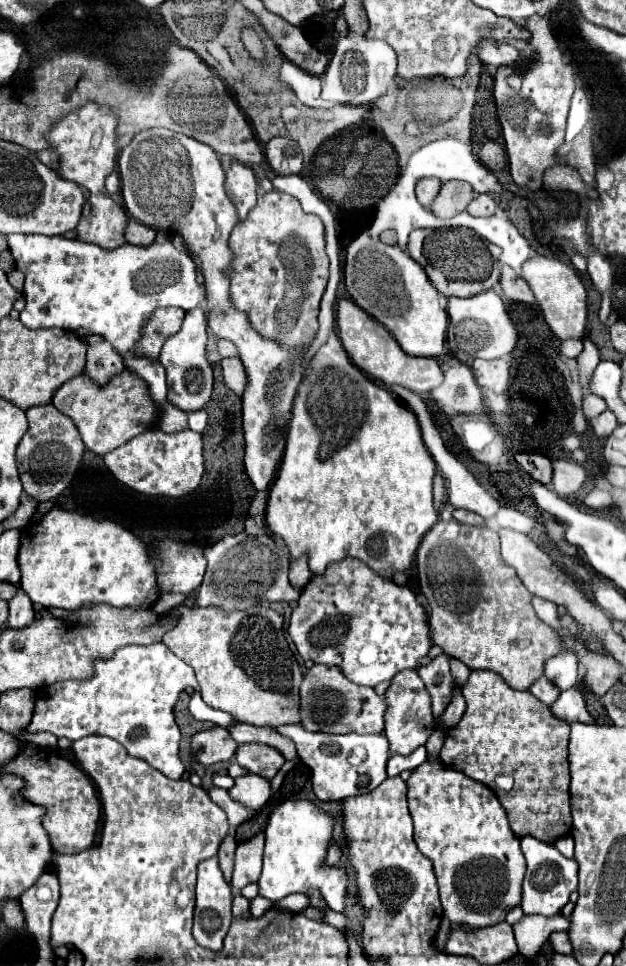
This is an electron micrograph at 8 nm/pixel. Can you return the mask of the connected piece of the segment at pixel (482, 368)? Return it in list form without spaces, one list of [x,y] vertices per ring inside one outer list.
[[[497,358],[497,360],[473,360],[471,364],[475,380],[481,388],[489,388],[497,394],[503,394],[509,388],[509,360]]]

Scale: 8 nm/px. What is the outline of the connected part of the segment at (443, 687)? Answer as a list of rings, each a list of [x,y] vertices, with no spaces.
[[[437,656],[427,666],[417,668],[417,672],[433,698],[433,716],[435,720],[441,720],[441,714],[453,694],[453,682],[449,676],[449,658]]]

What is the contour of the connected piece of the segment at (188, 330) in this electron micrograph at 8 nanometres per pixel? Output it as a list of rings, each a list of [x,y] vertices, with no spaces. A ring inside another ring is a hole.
[[[191,308],[185,312],[181,330],[169,336],[159,354],[159,362],[167,372],[167,388],[169,388],[167,400],[179,406],[179,410],[183,412],[201,410],[211,398],[213,370],[205,356],[205,344],[207,344],[207,314],[201,308]]]

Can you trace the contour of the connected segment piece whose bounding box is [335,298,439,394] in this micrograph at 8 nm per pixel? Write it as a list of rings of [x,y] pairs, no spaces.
[[[343,298],[337,302],[335,320],[337,320],[339,338],[349,358],[371,378],[383,382],[385,386],[393,386],[393,384],[405,386],[417,394],[429,392],[439,384],[439,364],[435,358],[415,358],[405,354],[395,342],[395,338],[387,332],[387,328],[383,328],[383,324],[367,316],[367,312],[363,312],[353,300]]]

